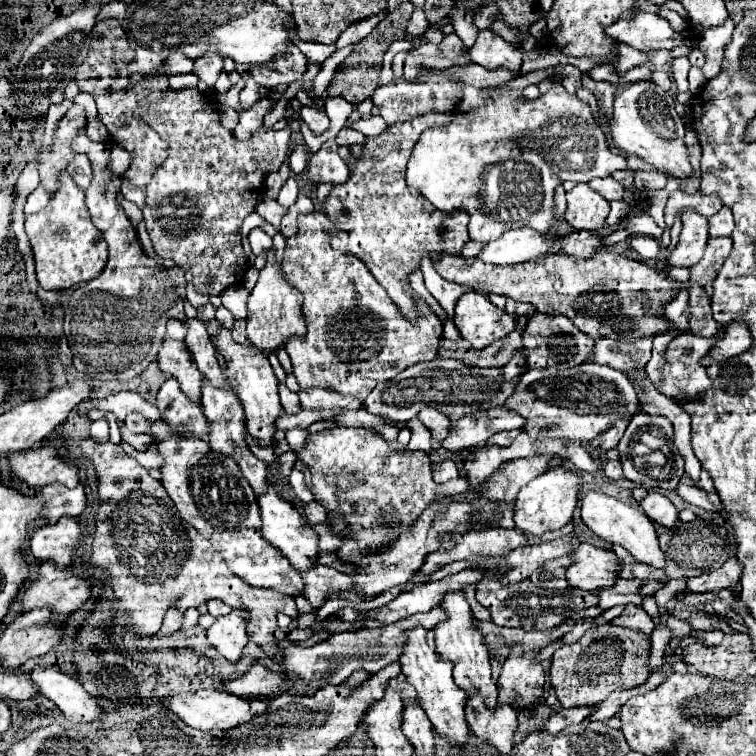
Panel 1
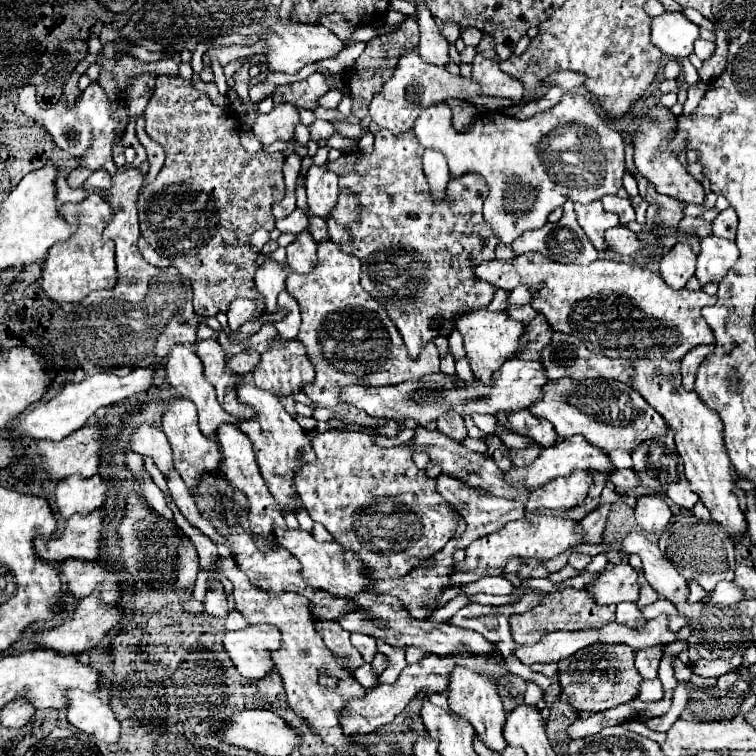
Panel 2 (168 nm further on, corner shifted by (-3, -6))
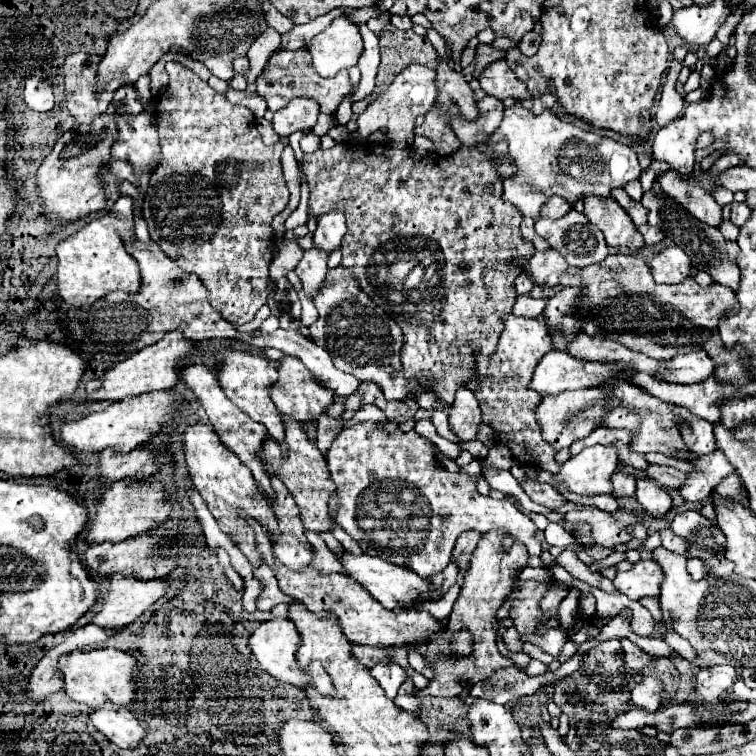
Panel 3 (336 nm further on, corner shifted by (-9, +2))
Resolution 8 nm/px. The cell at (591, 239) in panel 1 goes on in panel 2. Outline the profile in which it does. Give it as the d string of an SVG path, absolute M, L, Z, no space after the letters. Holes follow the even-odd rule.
M624 226L608 230L606 232L606 240L610 244L610 250L614 250L618 254L628 254L630 256L630 254L646 248L646 242L638 240L638 236L632 230L624 228Z

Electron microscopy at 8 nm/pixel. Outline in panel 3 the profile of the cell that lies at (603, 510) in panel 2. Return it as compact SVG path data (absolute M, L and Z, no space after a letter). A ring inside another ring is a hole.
M614 472L612 474L612 492L610 492L610 496L614 496L614 498L634 496L634 490L636 490L636 480L630 474L624 474L624 472Z

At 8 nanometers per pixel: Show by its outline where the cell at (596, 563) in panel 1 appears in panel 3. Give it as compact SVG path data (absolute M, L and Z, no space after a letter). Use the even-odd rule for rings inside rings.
M640 560L630 570L616 574L614 588L624 592L630 600L640 600L644 596L658 596L662 578L664 574L658 562Z

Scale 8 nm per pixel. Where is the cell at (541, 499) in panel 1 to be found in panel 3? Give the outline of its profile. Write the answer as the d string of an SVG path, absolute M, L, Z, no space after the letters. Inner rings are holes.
M592 446L566 460L552 486L564 486L574 494L592 496L610 492L610 476L618 468L614 446Z

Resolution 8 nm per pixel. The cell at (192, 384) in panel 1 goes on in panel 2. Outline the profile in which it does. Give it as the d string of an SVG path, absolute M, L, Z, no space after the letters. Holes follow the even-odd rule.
M178 344L172 348L168 360L166 360L166 376L172 384L172 388L182 396L182 398L188 398L190 402L196 404L198 408L198 418L200 418L200 430L204 436L210 436L212 440L216 440L216 430L222 426L222 424L234 424L238 426L240 420L234 418L232 414L224 412L222 406L218 404L216 400L216 392L212 390L212 384L204 378L204 370L200 366L200 358L196 358L196 352L190 348L190 346L184 346L184 344Z

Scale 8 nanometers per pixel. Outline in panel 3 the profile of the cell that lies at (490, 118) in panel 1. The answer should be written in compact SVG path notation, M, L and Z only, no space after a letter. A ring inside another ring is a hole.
M516 102L512 108L504 110L504 120L496 132L486 142L476 144L476 148L488 152L490 144L498 142L508 144L508 158L516 166L516 174L504 182L502 198L512 202L522 216L534 220L540 218L542 206L550 196L562 196L574 206L582 196L608 196L612 188L622 188L640 176L638 158L630 144L600 136L594 130L584 130L560 118L554 110L534 114Z

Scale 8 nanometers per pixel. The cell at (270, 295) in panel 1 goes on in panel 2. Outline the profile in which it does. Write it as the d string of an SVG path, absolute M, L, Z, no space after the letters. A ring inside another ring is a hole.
M280 338L262 354L260 364L252 372L252 382L260 390L288 396L302 392L306 384L314 382L314 366L298 340Z

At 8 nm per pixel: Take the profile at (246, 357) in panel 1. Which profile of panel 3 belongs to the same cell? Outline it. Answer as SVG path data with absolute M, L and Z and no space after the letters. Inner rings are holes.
M292 418L284 420L284 430L286 430L284 442L288 446L286 454L282 454L282 446L274 438L264 440L262 452L264 452L264 458L270 466L270 472L276 474L284 482L284 486L290 490L290 494L294 496L294 502L300 508L302 524L306 530L312 530L312 532L330 530L334 524L332 524L332 518L328 512L328 498L330 498L330 494L334 494L336 486L330 480L324 454L318 450L316 442L308 438L304 426L298 420L292 420Z

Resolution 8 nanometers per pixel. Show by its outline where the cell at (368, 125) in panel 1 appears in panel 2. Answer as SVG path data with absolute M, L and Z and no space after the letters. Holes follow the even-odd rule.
M334 122L334 126L336 126L336 130L338 130L338 134L342 134L342 136L348 136L348 138L360 138L364 132L368 132L368 130L364 130L360 124L346 124L346 122Z

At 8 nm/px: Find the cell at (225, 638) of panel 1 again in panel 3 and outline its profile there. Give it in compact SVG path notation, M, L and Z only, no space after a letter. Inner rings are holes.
M274 618L274 620L266 620L266 622L260 622L258 628L248 636L248 648L252 650L252 654L256 656L258 664L262 670L266 670L270 676L274 676L276 680L282 680L282 682L290 682L298 688L304 688L308 682L312 682L320 694L334 694L334 688L332 688L332 682L330 682L330 676L326 674L322 664L318 661L313 662L307 672L302 672L296 664L296 650L300 646L300 638L296 634L296 626L288 620L288 618Z

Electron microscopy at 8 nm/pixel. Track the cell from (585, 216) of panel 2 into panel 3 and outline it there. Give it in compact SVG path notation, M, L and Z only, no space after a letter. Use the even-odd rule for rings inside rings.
M586 196L584 214L592 224L596 224L604 232L608 246L630 248L630 250L644 246L644 240L638 234L634 222L612 196L610 198Z

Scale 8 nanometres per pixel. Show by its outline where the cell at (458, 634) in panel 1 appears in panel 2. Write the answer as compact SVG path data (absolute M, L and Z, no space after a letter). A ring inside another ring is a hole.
M454 668L452 676L450 676L450 688L448 688L448 702L450 702L450 710L468 720L478 738L484 740L484 744L490 748L490 750L504 750L506 748L506 742L504 742L504 736L502 736L502 728L504 728L504 706L502 706L502 700L498 696L498 690L496 690L496 684L486 678L486 676L480 676L472 670L466 670L466 668Z

